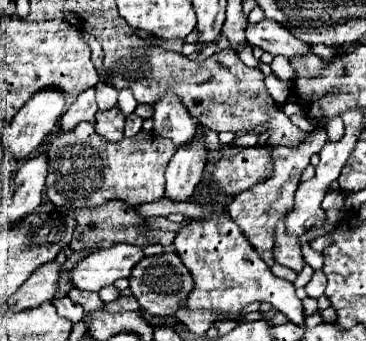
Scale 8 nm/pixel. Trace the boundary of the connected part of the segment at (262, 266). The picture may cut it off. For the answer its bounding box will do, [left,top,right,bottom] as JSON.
[172,211,306,325]

